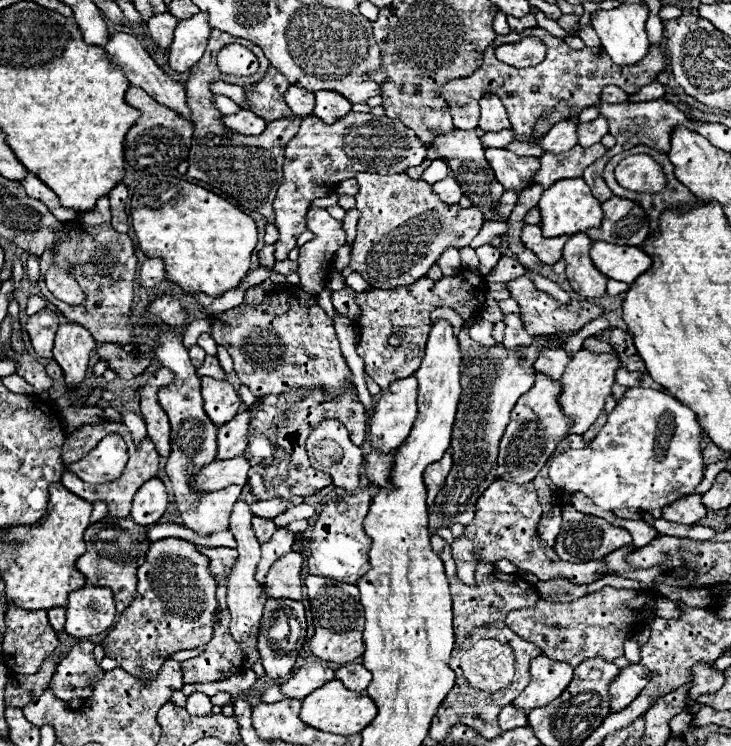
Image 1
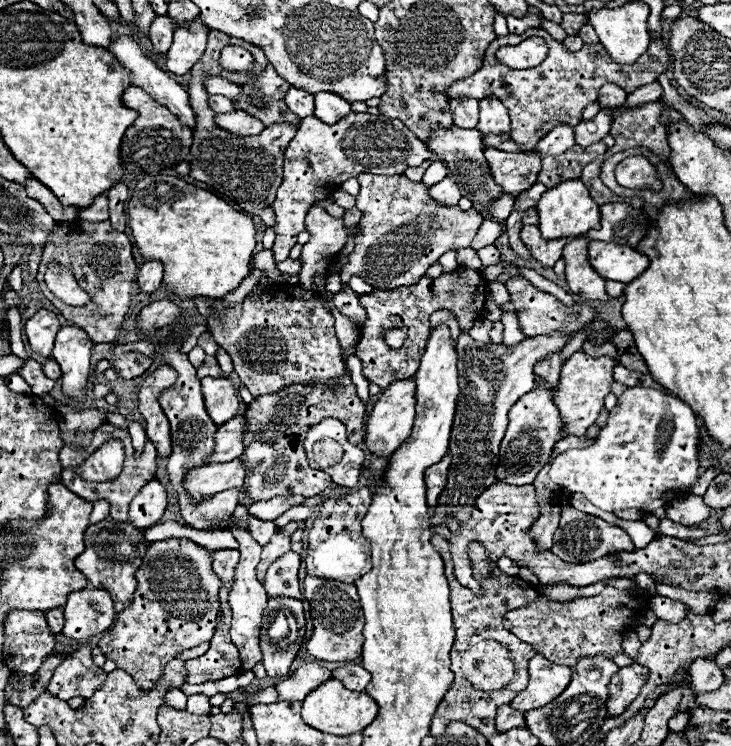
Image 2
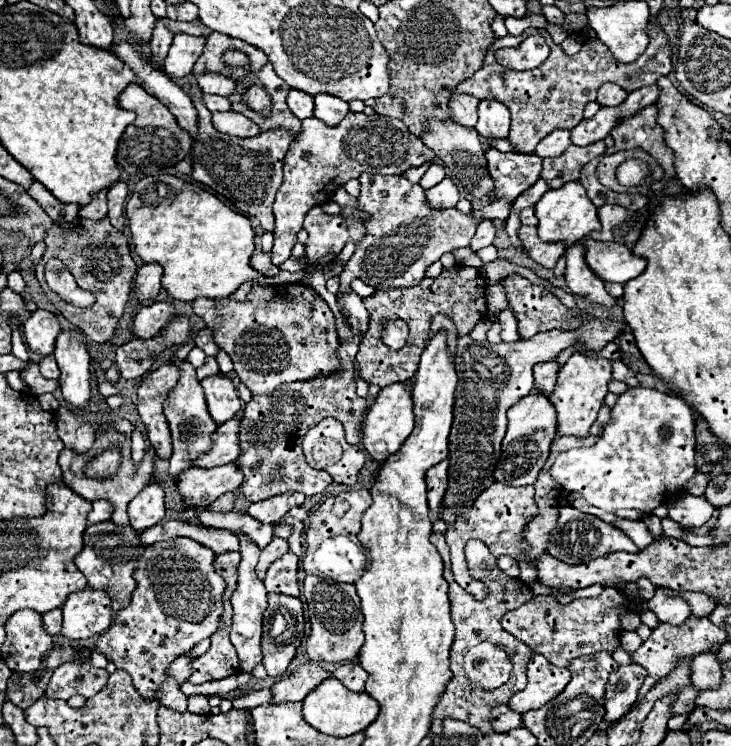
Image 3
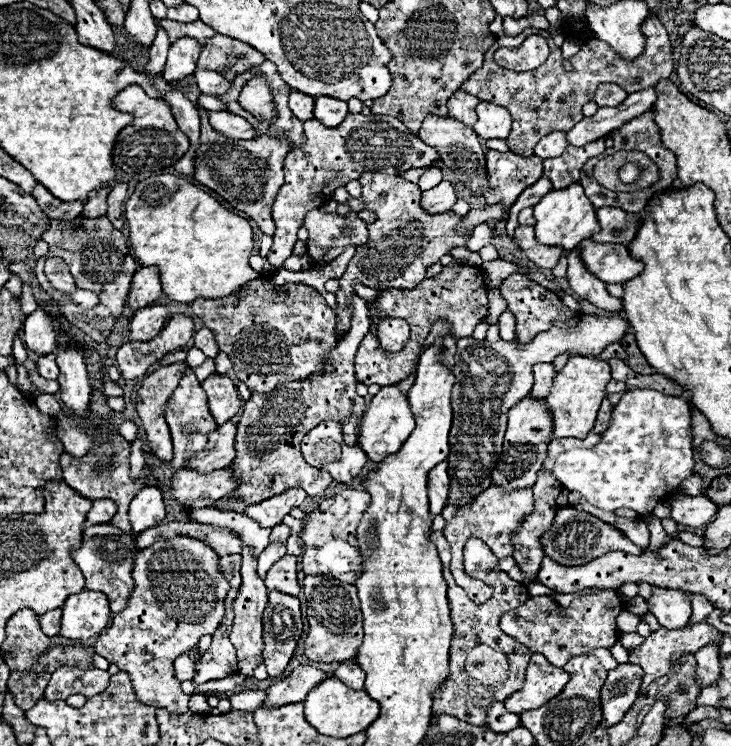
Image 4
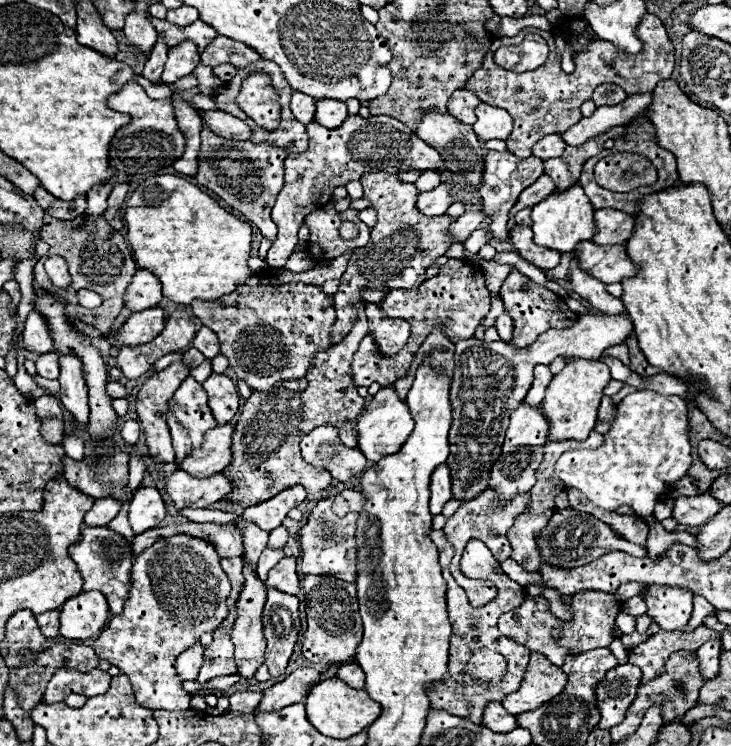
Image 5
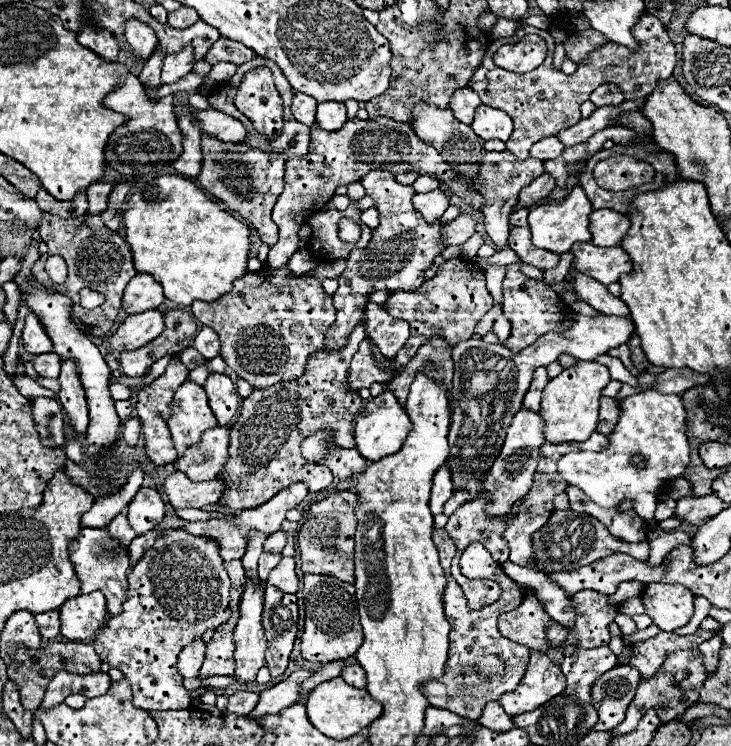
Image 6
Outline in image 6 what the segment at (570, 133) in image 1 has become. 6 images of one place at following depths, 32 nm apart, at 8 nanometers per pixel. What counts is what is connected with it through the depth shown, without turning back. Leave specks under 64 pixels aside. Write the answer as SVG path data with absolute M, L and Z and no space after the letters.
M548 136L530 148L530 158L544 162L544 160L560 156L562 150L564 150L564 144L560 144L560 140L556 140L556 136Z

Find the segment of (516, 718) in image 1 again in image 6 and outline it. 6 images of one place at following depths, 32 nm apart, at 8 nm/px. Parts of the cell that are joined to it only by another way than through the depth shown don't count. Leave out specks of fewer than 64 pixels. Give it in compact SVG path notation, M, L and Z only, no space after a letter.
M488 702L484 706L482 716L478 718L478 724L484 724L486 728L496 728L496 730L508 730L512 728L512 716L508 716L498 702Z

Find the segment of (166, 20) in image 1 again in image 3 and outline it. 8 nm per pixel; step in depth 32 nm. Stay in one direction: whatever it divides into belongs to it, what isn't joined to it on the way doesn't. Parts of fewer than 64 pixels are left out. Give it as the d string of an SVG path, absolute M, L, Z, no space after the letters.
M158 18L156 28L154 28L154 36L152 36L152 42L150 42L150 54L152 54L150 64L152 64L152 68L158 68L158 70L164 68L164 58L168 54L170 44L172 44L170 30L164 26L164 18Z

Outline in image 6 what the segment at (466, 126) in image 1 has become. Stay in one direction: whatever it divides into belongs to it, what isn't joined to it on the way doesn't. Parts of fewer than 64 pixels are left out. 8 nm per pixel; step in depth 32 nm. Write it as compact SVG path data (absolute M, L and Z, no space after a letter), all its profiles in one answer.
M460 88L452 94L452 100L448 104L448 108L454 112L454 116L464 122L464 124L472 124L472 116L474 116L474 110L480 106L480 96L470 88Z

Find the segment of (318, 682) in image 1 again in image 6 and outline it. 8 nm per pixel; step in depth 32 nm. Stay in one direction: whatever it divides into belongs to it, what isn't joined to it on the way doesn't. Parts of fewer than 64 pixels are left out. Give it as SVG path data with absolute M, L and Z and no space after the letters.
M298 670L294 674L290 674L284 682L260 692L260 700L256 704L256 708L248 714L256 724L262 722L264 716L268 714L278 714L282 708L288 708L288 704L292 706L298 700L298 690L300 684L304 680L308 680L308 676L312 676L310 670Z

